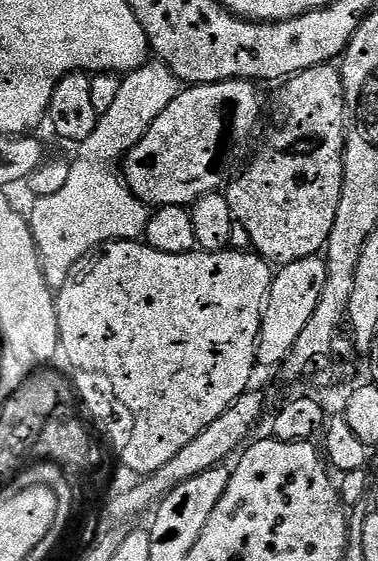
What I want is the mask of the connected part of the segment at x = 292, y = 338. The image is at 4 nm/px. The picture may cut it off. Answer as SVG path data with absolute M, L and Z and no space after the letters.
M316 255L309 259L297 259L297 263L282 266L272 276L271 290L267 293L267 303L263 306L263 326L259 329L259 343L255 347L255 359L260 366L274 365L279 367L293 349L296 340L300 338L301 331L317 311L317 303L321 303L321 291L325 291L327 278L327 263L322 256Z

